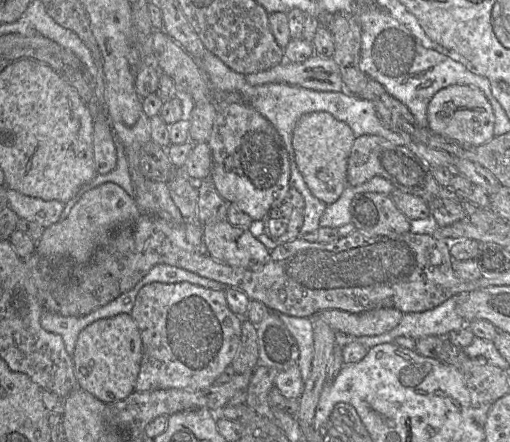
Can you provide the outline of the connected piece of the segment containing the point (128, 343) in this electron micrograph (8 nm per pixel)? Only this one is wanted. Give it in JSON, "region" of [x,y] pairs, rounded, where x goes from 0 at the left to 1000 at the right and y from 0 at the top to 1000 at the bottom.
{"region":[[[255,710],[190,724],[155,756],[141,803],[151,876],[204,914],[237,907],[265,885],[278,803],[276,756]]]}

